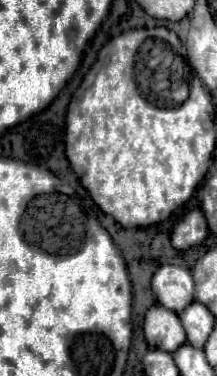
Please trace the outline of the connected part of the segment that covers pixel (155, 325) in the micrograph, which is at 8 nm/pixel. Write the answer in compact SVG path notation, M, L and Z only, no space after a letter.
M162 304L148 308L144 318L144 336L150 348L160 348L164 352L174 352L180 344L186 342L184 328L176 312L168 312Z

